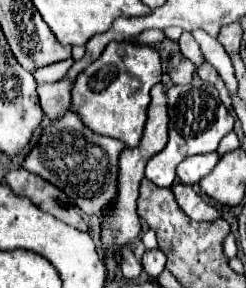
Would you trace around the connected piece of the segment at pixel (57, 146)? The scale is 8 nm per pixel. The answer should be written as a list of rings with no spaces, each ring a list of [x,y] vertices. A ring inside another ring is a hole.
[[[70,110],[64,118],[58,118],[44,128],[40,142],[30,150],[24,166],[54,186],[64,188],[68,198],[86,214],[100,216],[116,196],[118,140],[94,134]]]

